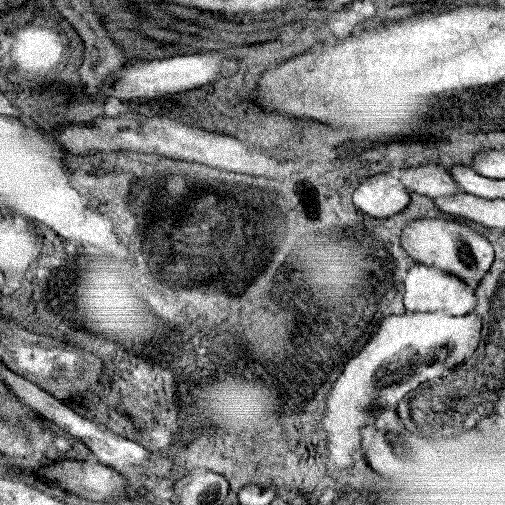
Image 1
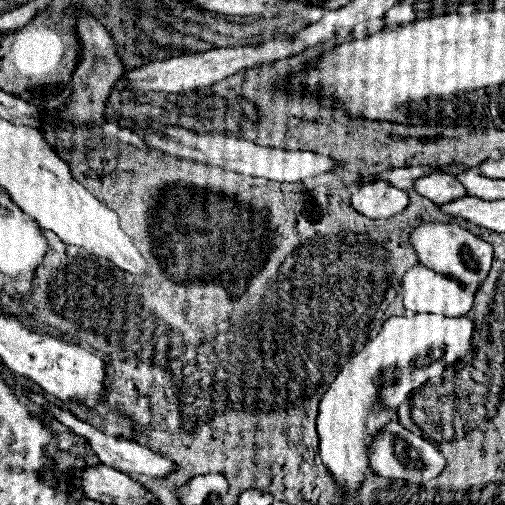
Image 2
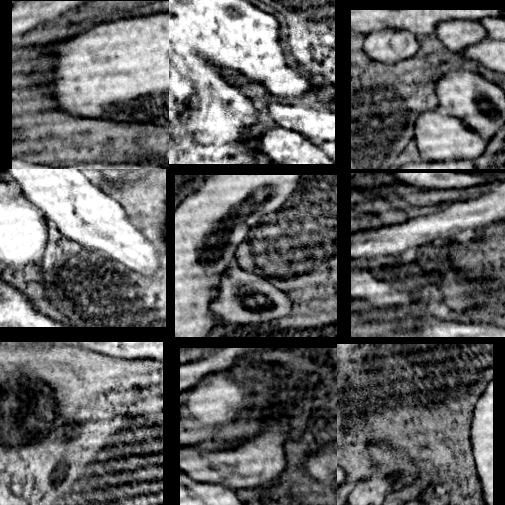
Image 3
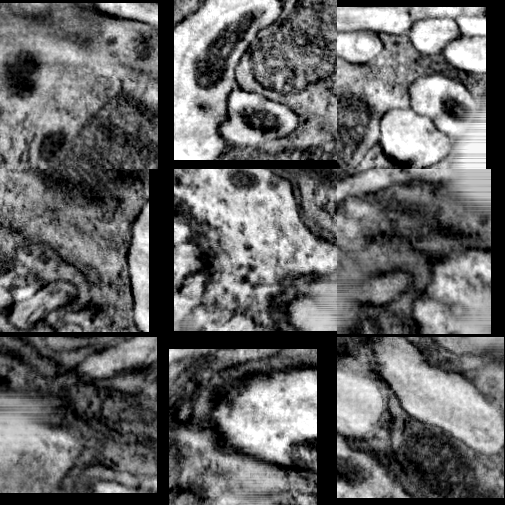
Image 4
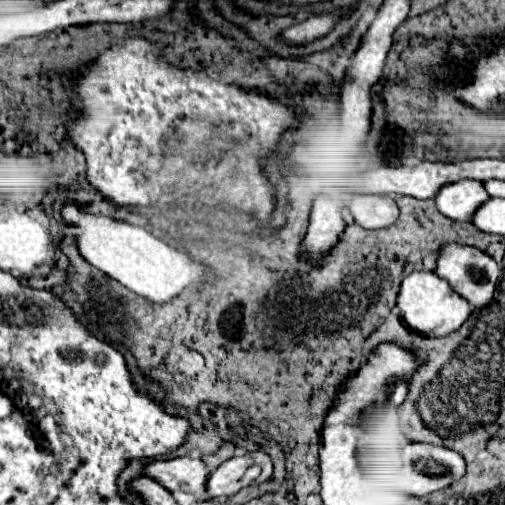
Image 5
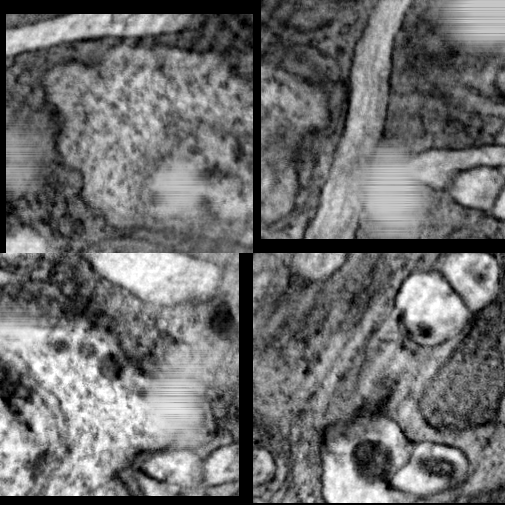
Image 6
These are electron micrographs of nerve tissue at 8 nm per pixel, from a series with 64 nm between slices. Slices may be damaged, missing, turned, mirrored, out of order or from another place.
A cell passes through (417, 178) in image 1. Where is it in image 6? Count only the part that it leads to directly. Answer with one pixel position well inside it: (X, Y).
(476, 189)

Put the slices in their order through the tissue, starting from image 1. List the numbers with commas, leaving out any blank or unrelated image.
1, 2, 3, 4, 5, 6

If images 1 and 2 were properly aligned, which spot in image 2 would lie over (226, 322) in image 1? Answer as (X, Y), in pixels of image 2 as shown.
(226, 322)

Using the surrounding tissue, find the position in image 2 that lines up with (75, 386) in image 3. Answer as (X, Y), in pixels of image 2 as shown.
(249, 213)

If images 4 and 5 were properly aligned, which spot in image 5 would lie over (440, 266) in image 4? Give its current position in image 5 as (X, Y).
(117, 101)

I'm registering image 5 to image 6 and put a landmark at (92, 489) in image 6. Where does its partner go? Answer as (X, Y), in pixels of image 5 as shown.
(106, 498)

